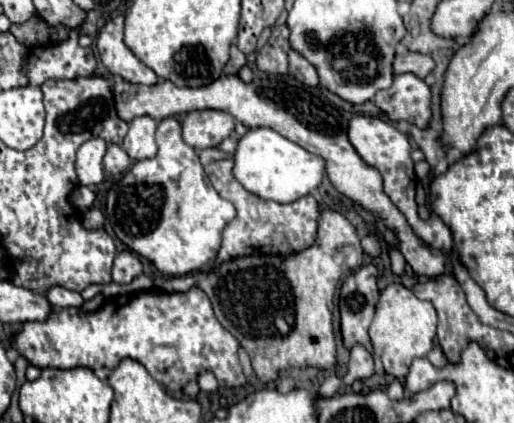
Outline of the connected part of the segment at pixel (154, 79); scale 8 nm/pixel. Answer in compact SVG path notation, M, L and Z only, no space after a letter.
M116 16L100 30L96 46L102 64L110 70L110 74L120 76L130 84L144 84L144 86L158 84L158 76L154 74L154 70L142 64L124 44L124 16Z

